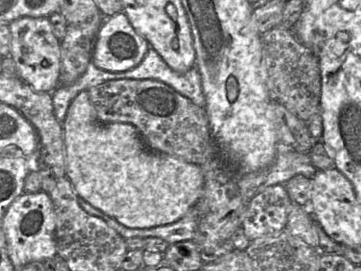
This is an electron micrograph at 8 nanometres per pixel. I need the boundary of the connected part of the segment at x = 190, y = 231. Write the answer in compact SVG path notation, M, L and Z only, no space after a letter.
M78 197L78 204L88 214L104 220L107 225L114 229L124 239L134 237L159 237L169 244L175 244L181 241L192 241L198 229L198 210L196 210L195 206L193 206L185 216L172 224L153 228L132 229L118 223L115 219L94 208L80 197Z

